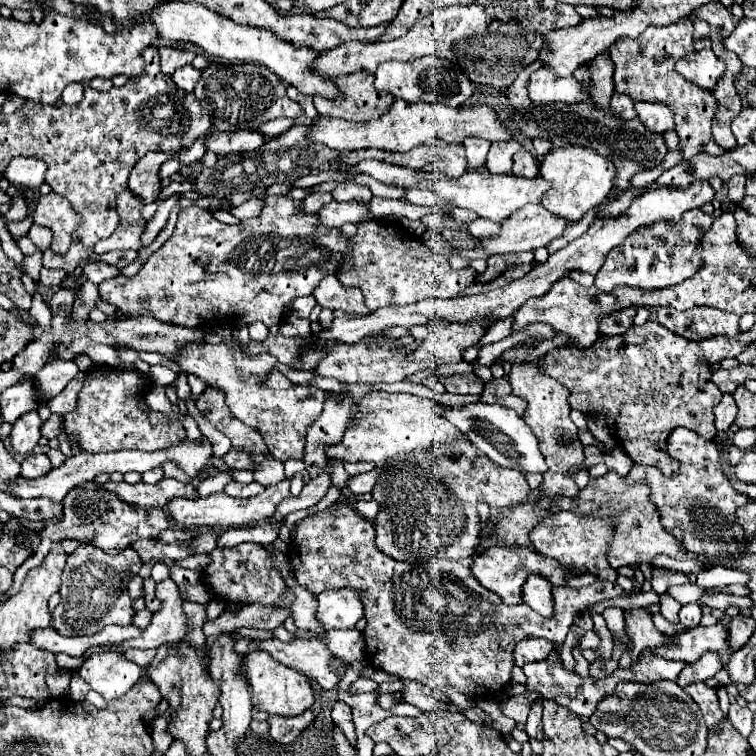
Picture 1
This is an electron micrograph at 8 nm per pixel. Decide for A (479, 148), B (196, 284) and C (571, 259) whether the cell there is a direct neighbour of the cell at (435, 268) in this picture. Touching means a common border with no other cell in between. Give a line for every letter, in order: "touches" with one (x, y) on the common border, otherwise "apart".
A: apart
B: touches (343, 257)
C: touches (416, 302)

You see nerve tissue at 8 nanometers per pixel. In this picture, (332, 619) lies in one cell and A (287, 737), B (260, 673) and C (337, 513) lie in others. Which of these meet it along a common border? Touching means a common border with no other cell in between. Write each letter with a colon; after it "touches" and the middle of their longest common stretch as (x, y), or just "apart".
A: apart
B: apart
C: touches (347, 587)

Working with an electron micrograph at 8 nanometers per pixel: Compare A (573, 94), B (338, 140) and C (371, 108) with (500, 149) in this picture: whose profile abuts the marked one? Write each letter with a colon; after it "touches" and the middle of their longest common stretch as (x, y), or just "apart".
A: apart
B: touches (501, 140)
C: apart

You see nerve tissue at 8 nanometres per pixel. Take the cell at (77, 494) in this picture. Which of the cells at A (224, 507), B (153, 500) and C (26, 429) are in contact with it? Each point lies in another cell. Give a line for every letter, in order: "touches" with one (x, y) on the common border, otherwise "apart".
A: touches (168, 516)
B: touches (125, 502)
C: apart

